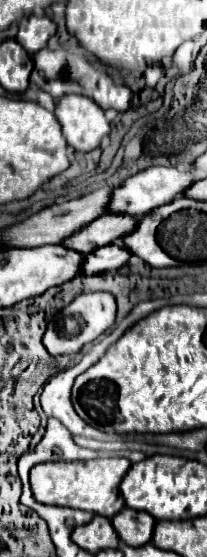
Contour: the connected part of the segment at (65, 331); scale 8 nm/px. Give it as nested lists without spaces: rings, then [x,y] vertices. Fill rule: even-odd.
[[[92,292],[92,294],[80,294],[76,300],[72,300],[60,314],[56,314],[42,336],[42,344],[48,350],[50,356],[62,356],[62,354],[76,354],[84,344],[96,340],[106,328],[114,324],[116,318],[116,302],[112,294],[108,292]]]

